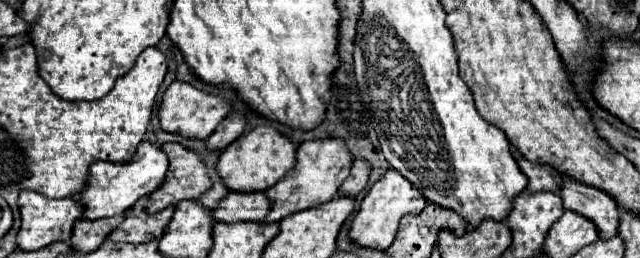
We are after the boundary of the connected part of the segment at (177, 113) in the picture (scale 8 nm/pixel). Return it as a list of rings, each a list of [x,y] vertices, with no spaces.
[[[174,80],[170,84],[170,88],[164,92],[164,98],[162,98],[162,104],[158,110],[158,118],[160,118],[160,126],[166,132],[178,132],[186,138],[204,138],[206,140],[228,112],[230,112],[230,100],[224,98],[222,94],[208,94],[206,90],[200,90],[192,84]]]

